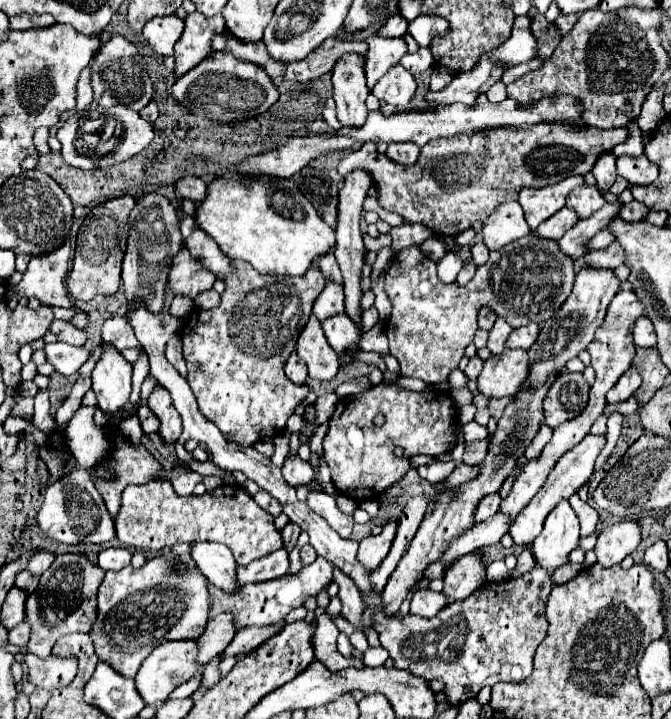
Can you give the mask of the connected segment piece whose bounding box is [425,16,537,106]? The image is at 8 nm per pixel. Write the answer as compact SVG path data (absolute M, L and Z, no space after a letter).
M517 16L517 18L515 18L515 24L513 24L511 36L509 36L501 46L497 46L497 48L491 50L491 52L485 52L469 72L457 74L447 88L443 88L441 92L429 92L425 98L427 98L427 102L433 104L433 106L435 106L435 104L453 104L453 102L473 104L473 102L477 100L477 96L483 94L483 92L487 92L495 82L499 82L501 76L503 76L509 68L513 68L513 66L517 66L517 64L521 64L521 62L529 62L529 60L533 60L535 56L537 56L537 38L531 34L531 18L529 18L529 16Z

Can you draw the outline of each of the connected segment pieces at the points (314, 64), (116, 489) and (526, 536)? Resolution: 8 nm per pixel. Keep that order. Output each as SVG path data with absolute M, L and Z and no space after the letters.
M335 38L325 40L325 44L321 44L321 48L317 48L317 52L311 52L305 60L301 62L293 62L285 66L285 80L309 80L309 78L317 78L325 72L333 70L333 64L341 58L341 54L345 52L357 52L357 54L365 54L367 44L353 44L353 42L339 42Z
M113 424L113 428L109 426L109 430L107 430L107 438L109 438L109 444L111 444L111 450L109 450L109 456L107 456L107 468L113 472L113 474L111 474L113 478L99 478L99 476L95 474L97 466L93 466L89 472L91 472L91 480L95 482L97 490L103 494L103 500L107 502L107 510L109 510L109 514L115 518L115 516L119 514L121 492L125 490L125 486L129 486L129 484L147 484L147 482L155 480L155 476L163 470L163 466L159 464L159 460L153 458L153 454L151 454L143 444L133 446L131 440L127 440L115 424Z
M587 434L575 448L571 448L569 452L565 452L565 454L561 456L561 460L559 460L559 462L555 464L555 468L551 470L547 482L543 484L541 492L537 492L537 496L529 502L529 506L525 508L525 512L521 512L521 516L517 516L517 520L513 522L513 526L511 526L511 536L513 536L513 542L515 542L515 544L521 544L521 546L531 544L531 542L537 538L537 534L541 532L547 514L549 514L563 498L569 498L573 492L577 492L577 490L591 478L595 460L597 460L599 452L603 450L605 442L607 442L605 434L597 434L597 436L595 436L595 434Z

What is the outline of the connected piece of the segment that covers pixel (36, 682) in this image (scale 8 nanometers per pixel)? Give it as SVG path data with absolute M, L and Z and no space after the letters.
M27 652L25 654L25 666L27 666L29 682L35 688L45 688L45 690L63 688L77 674L75 656L61 658L61 656L51 654L47 658L39 658L39 656L33 656L31 652Z

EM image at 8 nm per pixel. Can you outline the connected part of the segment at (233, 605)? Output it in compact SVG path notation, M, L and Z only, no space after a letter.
M317 558L313 564L305 566L301 572L297 574L287 574L275 580L267 580L261 584L249 584L245 586L239 594L225 594L219 588L215 588L213 584L209 584L209 598L211 598L211 612L209 612L209 620L213 620L217 614L221 612L231 612L233 614L233 624L235 628L247 628L247 626L271 626L281 622L293 608L303 606L303 602L309 596L317 596L319 590L323 586L327 586L331 582L331 570L333 564L329 564L325 558Z

